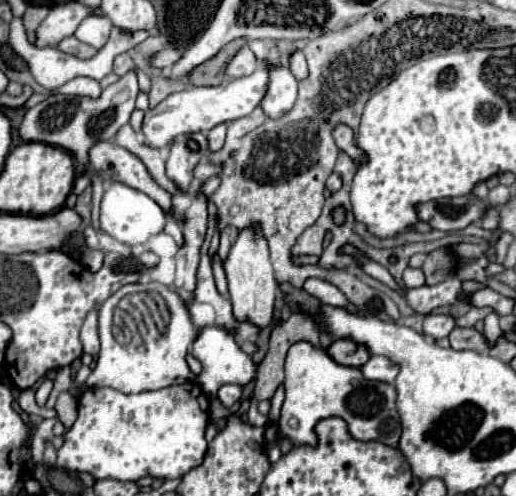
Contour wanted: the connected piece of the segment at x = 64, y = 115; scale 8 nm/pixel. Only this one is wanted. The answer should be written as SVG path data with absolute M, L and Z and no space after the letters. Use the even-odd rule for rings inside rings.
M129 70L125 76L121 76L119 82L105 88L97 100L83 96L63 96L63 94L51 96L27 110L19 126L19 136L25 142L45 142L51 146L65 148L71 154L75 154L79 166L89 164L87 160L89 148L97 144L97 140L111 140L117 134L117 130L129 122L129 116L135 110L137 94L139 94L137 72Z

